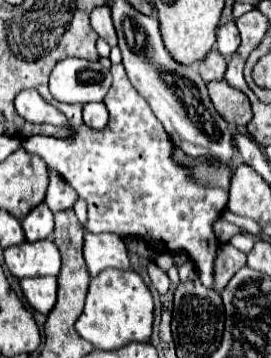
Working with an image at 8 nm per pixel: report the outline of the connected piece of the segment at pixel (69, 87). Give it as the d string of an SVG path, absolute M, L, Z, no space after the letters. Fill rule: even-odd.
M62 59L50 73L50 93L62 103L104 101L110 83L110 69L88 59Z

